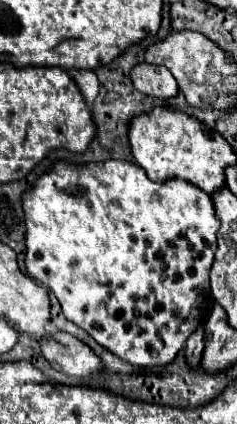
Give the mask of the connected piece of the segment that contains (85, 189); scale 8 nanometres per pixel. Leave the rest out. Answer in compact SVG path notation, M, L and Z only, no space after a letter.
M59 160L45 174L41 174L21 198L23 198L23 210L25 210L27 274L55 294L67 320L75 322L101 346L105 346L107 350L111 350L125 362L131 362L133 366L163 366L163 364L173 362L177 352L185 346L187 338L207 320L215 302L211 288L209 288L209 270L211 270L215 250L217 250L219 220L215 216L211 196L205 194L203 190L197 190L197 186L189 186L189 182L185 182L183 178L169 178L169 182L153 182L147 178L145 170L139 164L127 162L127 160L89 162L89 164L79 164L79 166Z

